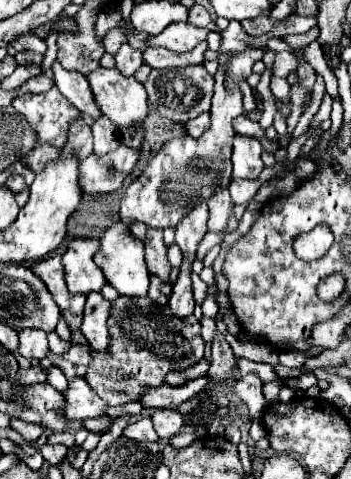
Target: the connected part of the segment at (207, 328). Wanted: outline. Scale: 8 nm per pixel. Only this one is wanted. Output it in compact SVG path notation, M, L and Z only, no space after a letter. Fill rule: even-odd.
M202 315L202 319L200 319L200 327L202 327L202 337L204 337L204 341L210 343L212 337L214 337L214 331L216 331L216 323L214 323L214 319Z

